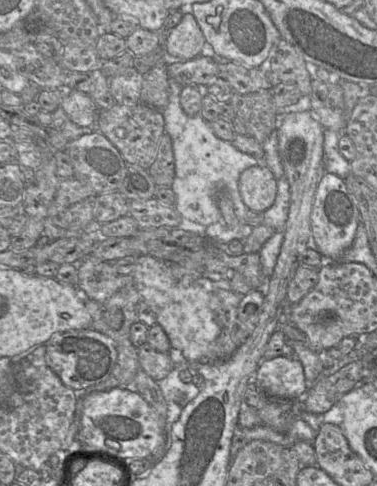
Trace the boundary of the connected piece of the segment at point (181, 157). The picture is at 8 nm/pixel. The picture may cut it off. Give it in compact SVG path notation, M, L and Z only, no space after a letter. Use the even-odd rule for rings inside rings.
M169 78L169 102L162 110L165 121L165 133L172 139L175 161L175 177L171 188L176 196L175 208L184 220L206 226L204 235L216 245L226 246L232 240L245 240L254 227L246 224L249 210L239 192L241 173L252 166L259 165L251 155L235 148L231 142L218 138L200 114L189 116L180 104L180 94L183 86ZM219 189L227 191L233 201L234 211L240 225L229 228L223 222L222 214L217 206L216 192Z

